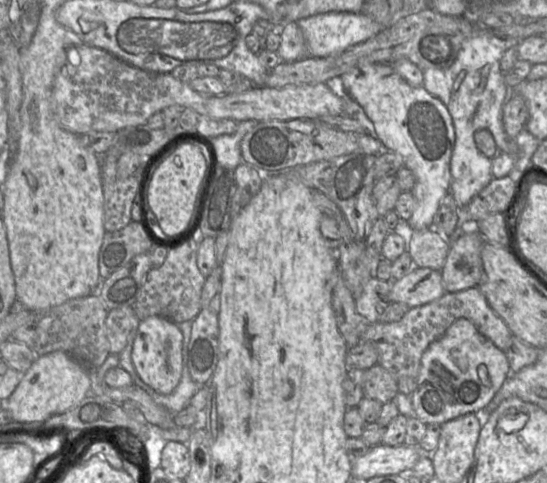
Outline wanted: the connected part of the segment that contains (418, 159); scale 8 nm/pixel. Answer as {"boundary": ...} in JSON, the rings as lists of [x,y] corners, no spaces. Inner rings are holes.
{"boundary":[[[390,63],[358,65],[327,84],[349,95],[363,108],[370,120],[372,134],[380,141],[383,149],[399,155],[404,166],[413,172],[415,186],[412,194],[415,199],[415,209],[407,222],[409,228],[419,231],[433,227],[433,219],[440,201],[449,193],[451,183],[450,161],[455,144],[455,134],[452,117],[447,107],[441,100],[431,95],[423,85],[417,87],[410,85]]]}

